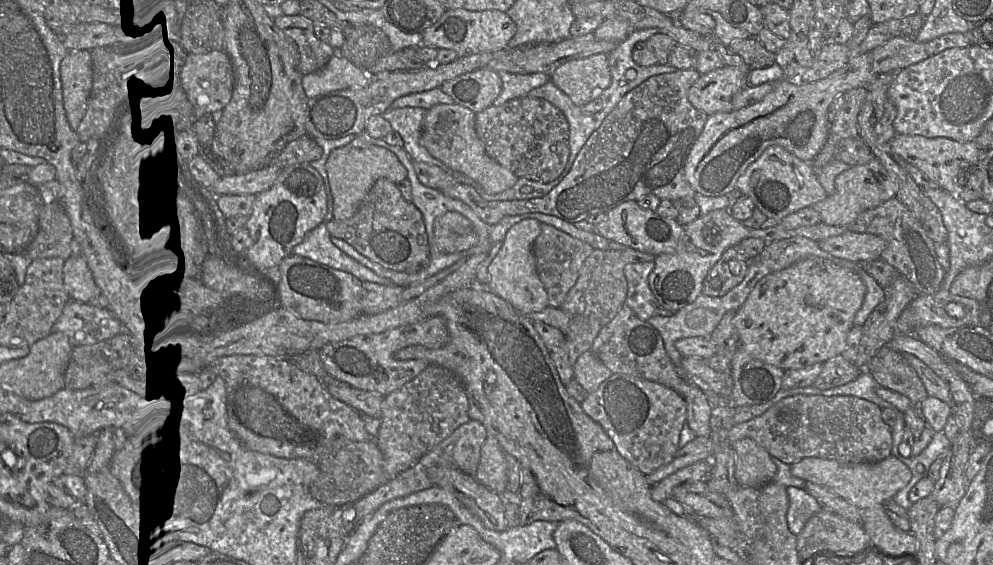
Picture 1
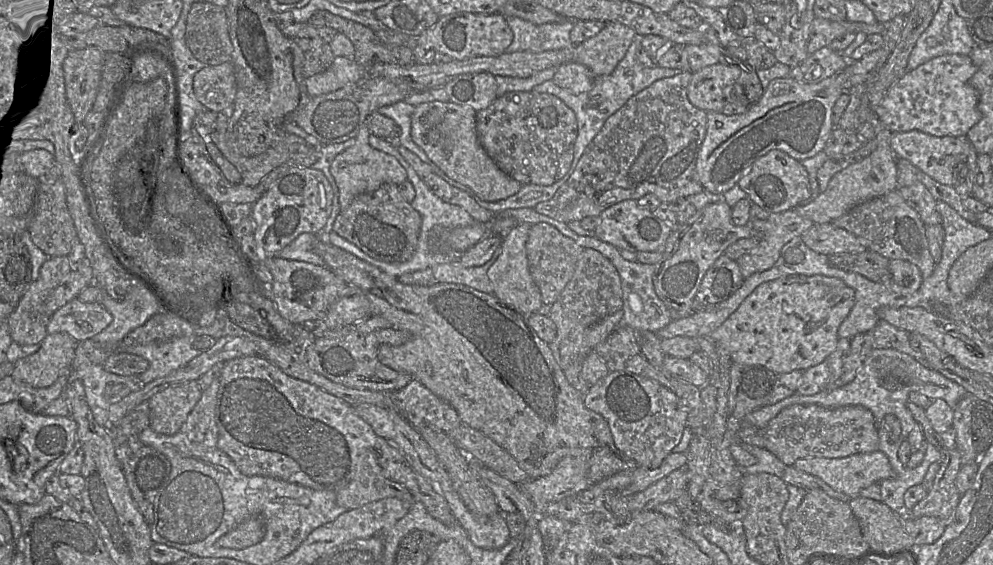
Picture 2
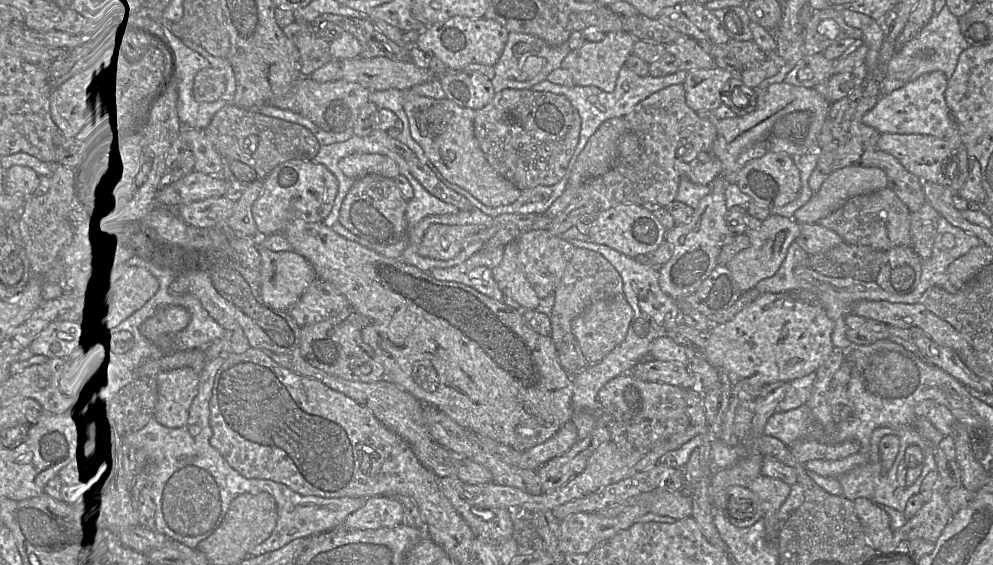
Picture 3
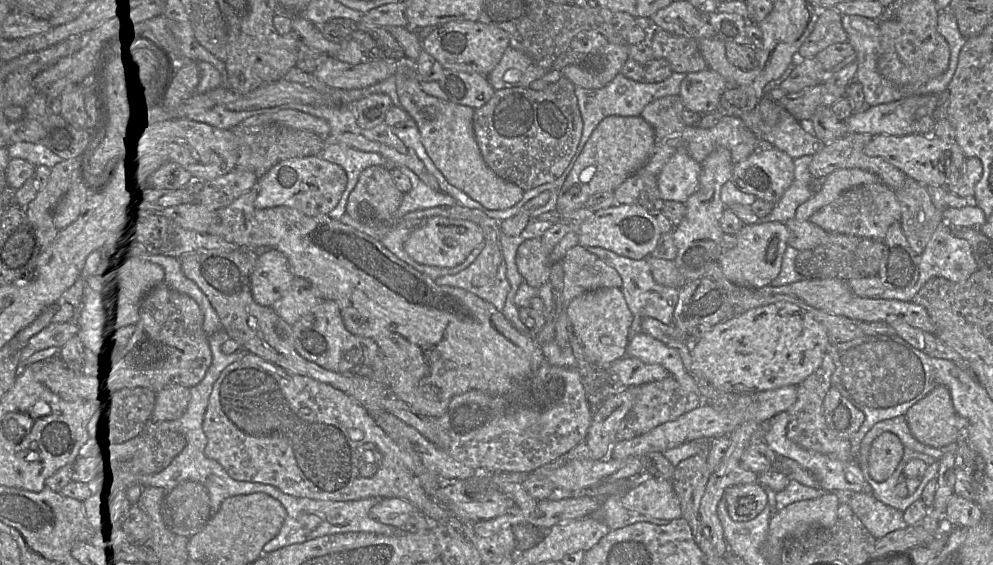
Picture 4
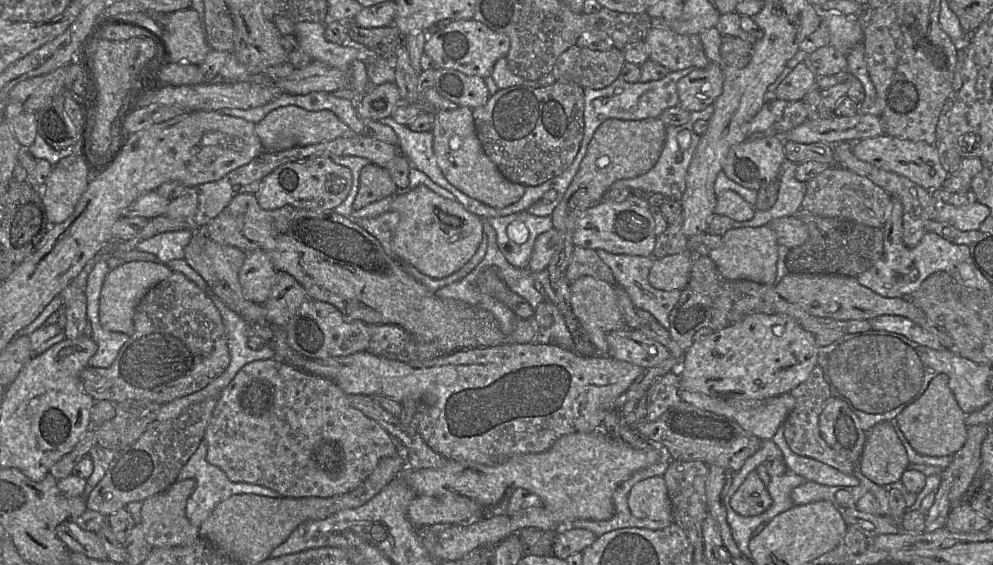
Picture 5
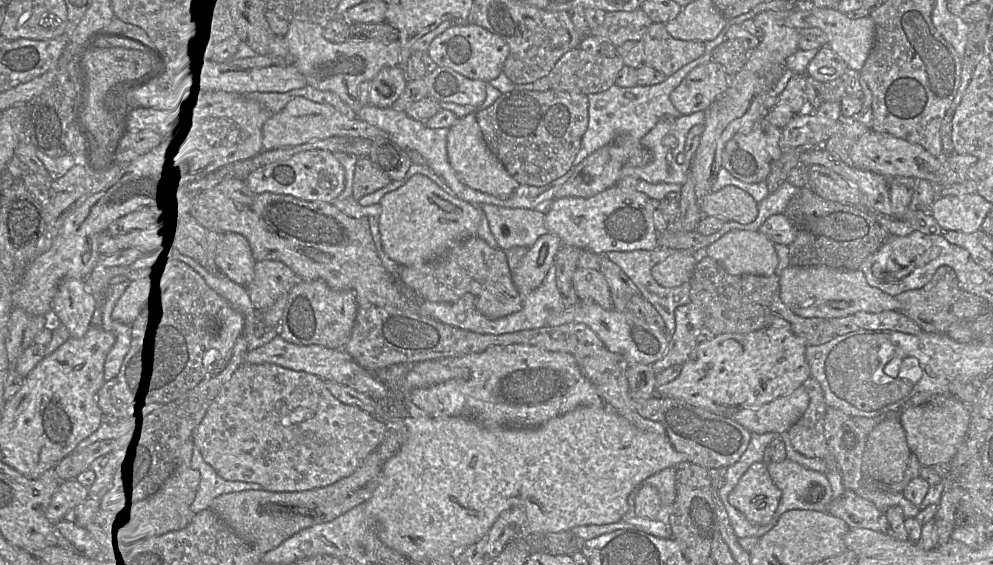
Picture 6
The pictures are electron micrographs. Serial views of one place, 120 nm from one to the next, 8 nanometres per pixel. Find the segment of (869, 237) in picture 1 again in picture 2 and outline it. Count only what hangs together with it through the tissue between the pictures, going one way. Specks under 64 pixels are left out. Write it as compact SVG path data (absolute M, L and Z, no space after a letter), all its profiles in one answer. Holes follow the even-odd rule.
M832 223L814 224L800 237L811 250L827 256L867 250L863 239Z

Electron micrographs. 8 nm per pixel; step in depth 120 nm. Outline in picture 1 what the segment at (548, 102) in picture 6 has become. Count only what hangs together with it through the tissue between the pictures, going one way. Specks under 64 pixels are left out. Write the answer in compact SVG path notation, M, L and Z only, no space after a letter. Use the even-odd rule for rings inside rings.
M541 98L511 99L476 113L475 130L486 153L517 177L548 183L565 169L570 155L569 123L564 113Z

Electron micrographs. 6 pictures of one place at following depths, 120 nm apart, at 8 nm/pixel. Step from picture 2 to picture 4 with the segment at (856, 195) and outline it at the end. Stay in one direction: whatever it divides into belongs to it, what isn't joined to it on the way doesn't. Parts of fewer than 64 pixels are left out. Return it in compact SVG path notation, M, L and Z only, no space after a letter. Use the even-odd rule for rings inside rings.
M839 169L826 176L812 197L801 204L795 213L797 220L809 220L817 211L837 199L843 192L855 186L876 183L878 178L861 169Z

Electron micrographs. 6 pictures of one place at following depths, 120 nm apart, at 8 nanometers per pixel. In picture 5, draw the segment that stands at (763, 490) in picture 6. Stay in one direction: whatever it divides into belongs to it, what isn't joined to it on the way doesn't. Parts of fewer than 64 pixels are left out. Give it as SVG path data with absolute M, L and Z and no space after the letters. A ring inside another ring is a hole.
M756 469L751 471L730 499L732 509L744 517L762 514L770 508L772 498Z

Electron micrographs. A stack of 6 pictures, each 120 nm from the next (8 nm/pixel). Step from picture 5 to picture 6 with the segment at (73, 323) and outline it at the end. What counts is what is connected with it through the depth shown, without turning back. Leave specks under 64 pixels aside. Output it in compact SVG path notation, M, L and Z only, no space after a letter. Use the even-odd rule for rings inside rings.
M65 278L61 281L52 301L52 312L57 320L66 326L70 337L83 337L92 324L92 317L97 309L97 299L88 290L84 279Z

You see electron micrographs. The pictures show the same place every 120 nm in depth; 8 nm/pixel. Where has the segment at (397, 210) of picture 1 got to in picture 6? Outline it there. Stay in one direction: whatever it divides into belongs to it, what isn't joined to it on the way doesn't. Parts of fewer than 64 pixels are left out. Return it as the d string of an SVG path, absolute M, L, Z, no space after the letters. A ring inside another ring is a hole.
M361 157L356 163L352 198L358 201L386 187L390 182L391 179L377 169L368 157Z

